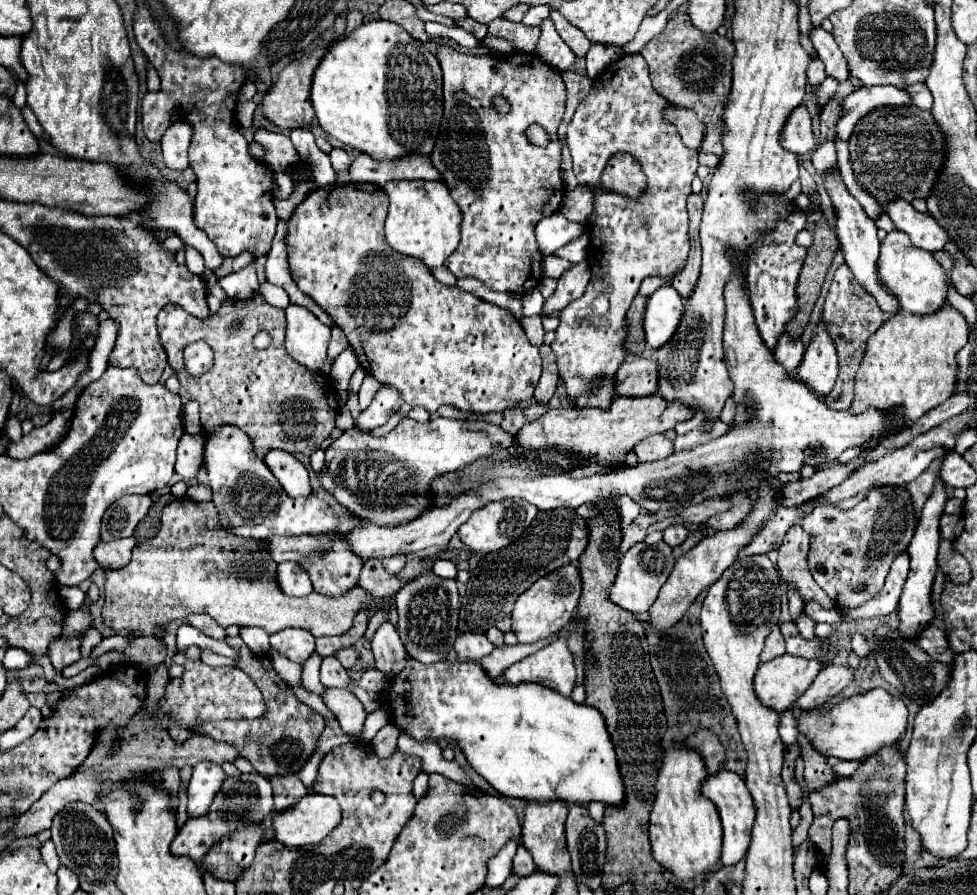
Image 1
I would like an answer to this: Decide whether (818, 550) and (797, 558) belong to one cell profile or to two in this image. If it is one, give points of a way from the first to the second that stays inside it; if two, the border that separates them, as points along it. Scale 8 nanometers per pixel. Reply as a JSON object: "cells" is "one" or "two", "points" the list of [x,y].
{"cells":"two","points":[[800,525],[808,534],[808,537],[810,537],[807,554],[809,570],[815,582],[823,589],[823,592],[835,602],[835,608]]}

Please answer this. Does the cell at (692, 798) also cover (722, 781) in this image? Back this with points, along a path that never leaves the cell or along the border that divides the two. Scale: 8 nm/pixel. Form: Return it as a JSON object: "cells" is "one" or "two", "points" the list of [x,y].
{"cells":"two","points":[[708,775],[701,782],[701,792],[705,798],[711,800],[717,807],[717,812],[722,822],[721,861]]}

